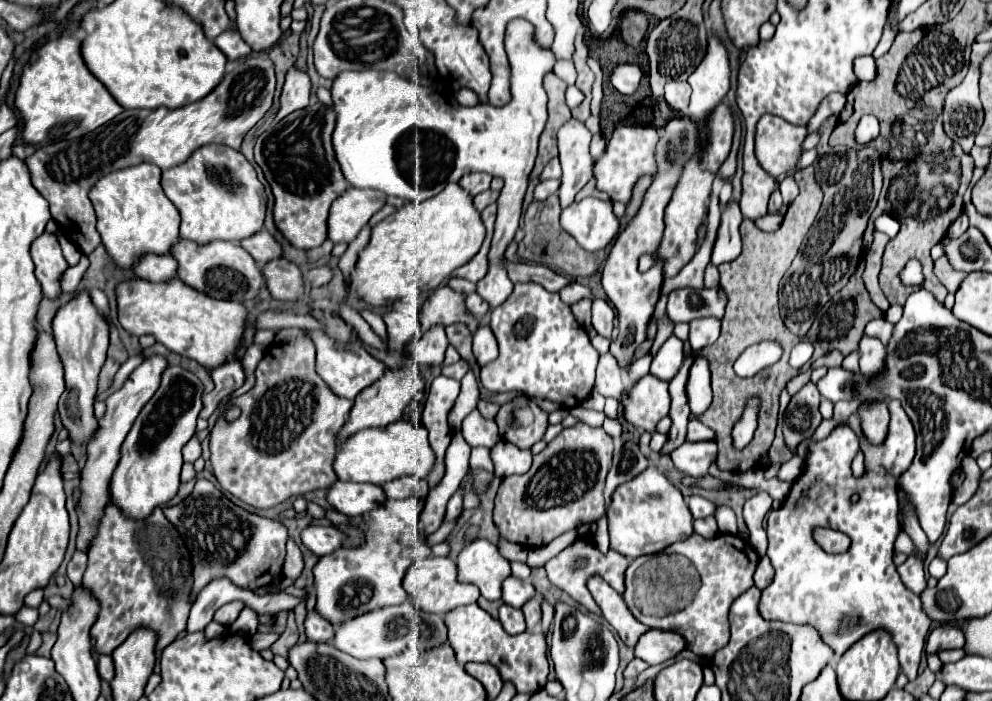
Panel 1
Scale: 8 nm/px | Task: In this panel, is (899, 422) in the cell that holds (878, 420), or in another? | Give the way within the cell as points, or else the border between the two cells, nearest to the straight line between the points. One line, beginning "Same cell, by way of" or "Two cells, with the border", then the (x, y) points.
Two cells, with the border (857, 413), (861, 418), (865, 437), (867, 437), (869, 443), (879, 446), (886, 439), (888, 433), (890, 421), (888, 403)

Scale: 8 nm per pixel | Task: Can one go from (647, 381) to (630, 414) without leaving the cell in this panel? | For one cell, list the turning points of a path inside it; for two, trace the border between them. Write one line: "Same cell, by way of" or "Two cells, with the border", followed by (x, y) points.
Same cell, by way of (636, 398)

